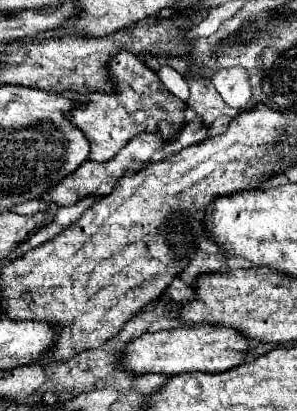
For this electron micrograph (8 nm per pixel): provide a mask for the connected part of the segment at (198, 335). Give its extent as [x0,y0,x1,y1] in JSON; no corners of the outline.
[121,324,249,374]

